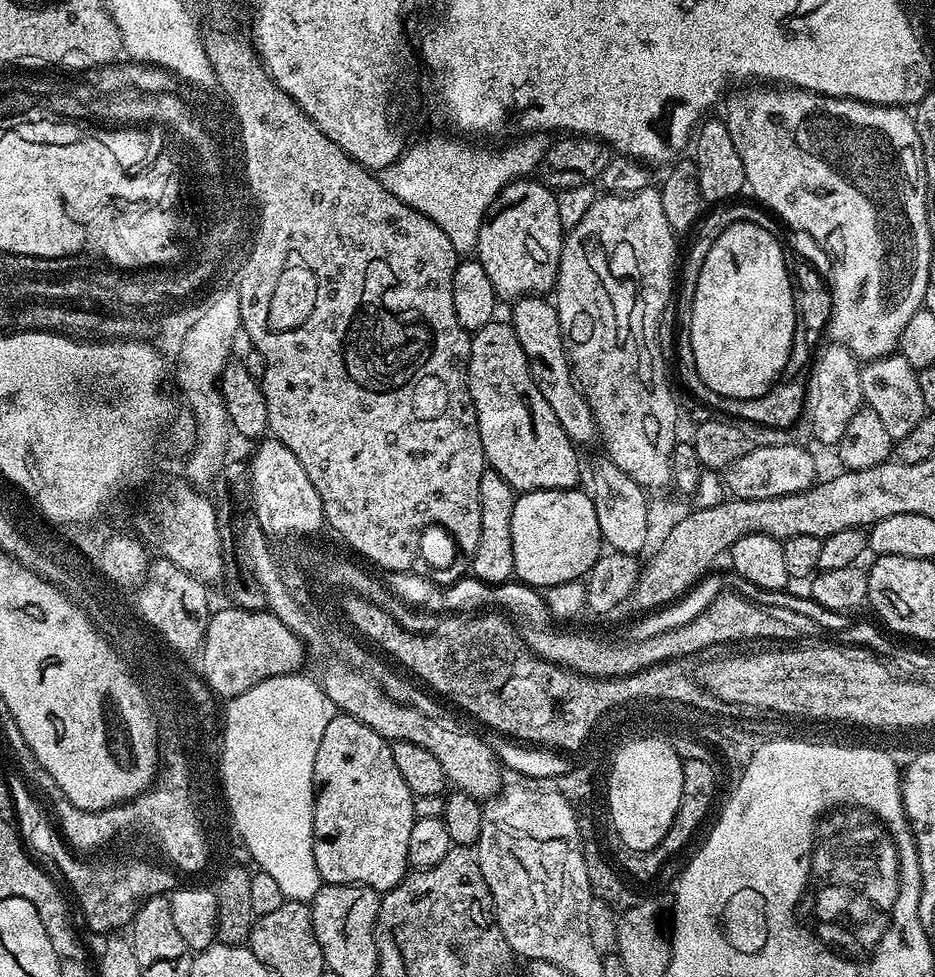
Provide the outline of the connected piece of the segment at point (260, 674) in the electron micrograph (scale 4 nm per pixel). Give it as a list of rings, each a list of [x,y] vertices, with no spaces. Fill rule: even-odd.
[[[227,606],[221,612],[213,611],[208,618],[208,629],[204,633],[204,641],[202,643],[202,653],[204,654],[203,665],[205,667],[202,673],[205,683],[208,685],[209,689],[212,690],[216,696],[220,698],[231,698],[242,694],[246,690],[250,690],[254,686],[258,686],[258,682],[262,682],[266,678],[271,676],[290,676],[301,671],[300,668],[304,664],[304,656],[306,657],[306,645],[303,640],[300,640],[294,633],[290,631],[286,626],[279,621],[279,619],[272,615],[268,610],[249,610],[247,608],[237,608],[235,606]]]

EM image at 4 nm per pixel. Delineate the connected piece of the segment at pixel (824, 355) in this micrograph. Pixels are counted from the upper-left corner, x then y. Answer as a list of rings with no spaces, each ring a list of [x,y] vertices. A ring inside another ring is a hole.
[[[828,342],[820,353],[815,353],[806,372],[804,411],[806,421],[812,427],[812,436],[818,443],[829,446],[839,444],[850,418],[854,418],[854,414],[864,404],[861,367],[861,361],[849,348],[835,342]]]

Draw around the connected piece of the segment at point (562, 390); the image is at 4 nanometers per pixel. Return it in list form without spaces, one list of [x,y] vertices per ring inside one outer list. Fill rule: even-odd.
[[[537,294],[527,298],[521,298],[511,305],[512,317],[510,323],[522,350],[528,355],[528,369],[542,394],[546,398],[546,406],[554,410],[554,418],[566,430],[573,444],[583,446],[598,436],[596,419],[581,392],[579,384],[574,382],[572,375],[572,362],[568,358],[568,349],[564,338],[564,332],[560,329],[560,319],[556,313],[555,303],[551,299]]]

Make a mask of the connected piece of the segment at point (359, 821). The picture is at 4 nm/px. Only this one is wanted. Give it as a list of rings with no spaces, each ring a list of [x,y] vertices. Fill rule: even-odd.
[[[338,714],[326,726],[318,758],[314,758],[314,803],[312,805],[312,849],[321,881],[330,884],[364,884],[381,894],[392,891],[410,871],[410,830],[417,820],[410,786],[394,766],[392,744],[355,717]]]

